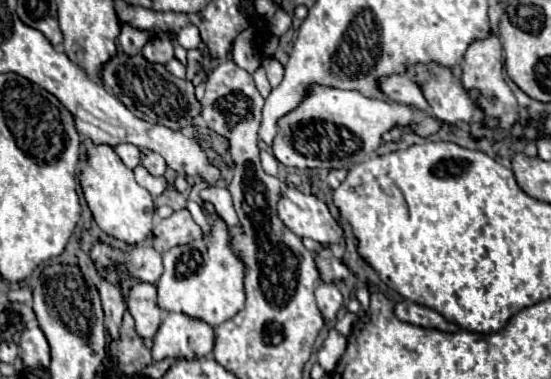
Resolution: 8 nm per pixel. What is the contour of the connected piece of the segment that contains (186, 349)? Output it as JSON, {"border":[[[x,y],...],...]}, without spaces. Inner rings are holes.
{"border":[[[166,313],[152,347],[154,361],[164,357],[206,357],[214,349],[214,329],[184,313]]]}

